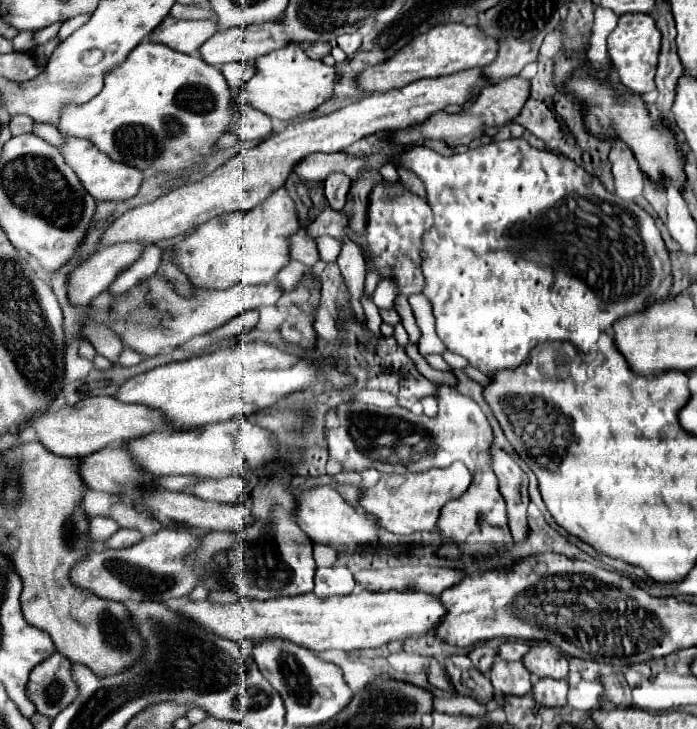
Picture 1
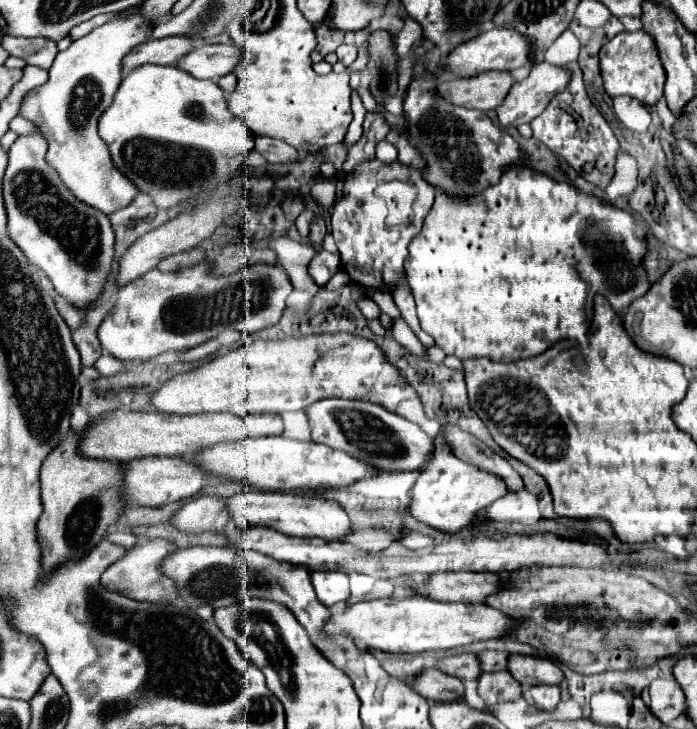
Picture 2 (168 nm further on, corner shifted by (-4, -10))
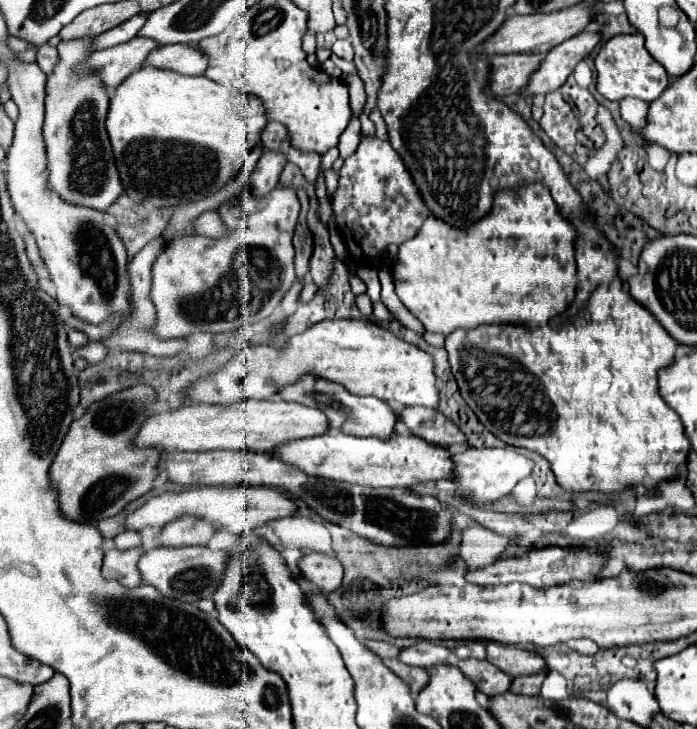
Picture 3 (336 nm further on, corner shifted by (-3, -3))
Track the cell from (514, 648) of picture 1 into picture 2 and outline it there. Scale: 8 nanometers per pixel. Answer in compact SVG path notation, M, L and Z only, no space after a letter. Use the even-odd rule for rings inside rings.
M482 652L478 656L480 660L480 668L482 672L496 672L496 670L504 670L506 668L506 660L508 660L508 652Z

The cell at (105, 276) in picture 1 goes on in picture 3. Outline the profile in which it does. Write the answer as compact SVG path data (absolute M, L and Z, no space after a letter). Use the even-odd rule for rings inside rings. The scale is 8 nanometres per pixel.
M267 153L267 155L263 155L257 161L257 165L255 165L255 169L253 169L251 177L249 177L251 193L257 195L257 197L271 193L271 189L275 189L275 185L277 185L279 173L281 173L285 163L287 161L285 161L285 157L281 153Z

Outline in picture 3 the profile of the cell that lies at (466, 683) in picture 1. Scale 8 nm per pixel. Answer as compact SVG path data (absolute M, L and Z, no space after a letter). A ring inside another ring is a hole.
M385 659L383 661L395 675L399 675L405 683L409 683L413 697L419 695L419 691L423 689L423 685L429 679L429 673L423 667L413 667L413 665L403 665L399 659Z

